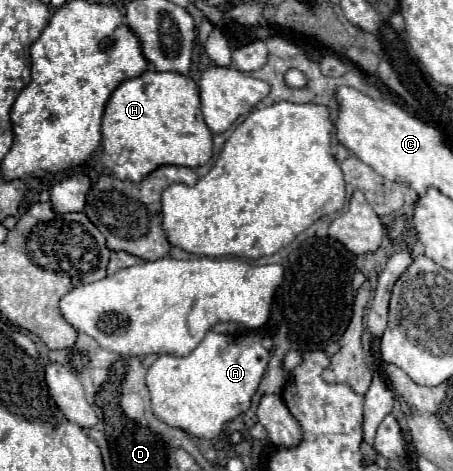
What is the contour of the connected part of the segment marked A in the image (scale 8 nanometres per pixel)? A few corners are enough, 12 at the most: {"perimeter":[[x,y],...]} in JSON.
{"perimeter":[[208,331],[160,355],[156,417],[214,439],[248,411],[270,353],[260,335]]}

